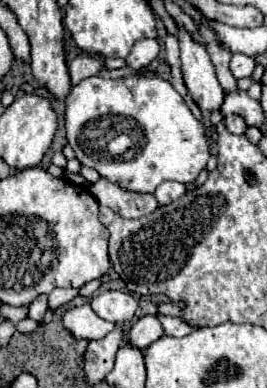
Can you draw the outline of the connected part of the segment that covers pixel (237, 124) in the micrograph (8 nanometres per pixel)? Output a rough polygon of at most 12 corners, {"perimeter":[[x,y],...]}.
{"perimeter":[[227,115],[227,129],[235,135],[243,135],[247,129],[239,115]]}

